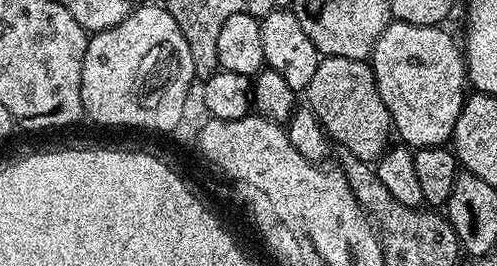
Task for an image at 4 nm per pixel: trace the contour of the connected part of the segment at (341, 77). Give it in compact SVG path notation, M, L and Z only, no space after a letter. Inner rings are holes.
M341 56L320 57L305 97L317 120L321 120L328 135L338 145L340 142L344 151L365 161L378 161L390 143L393 127L391 114L381 100L375 73L368 61L345 60Z

